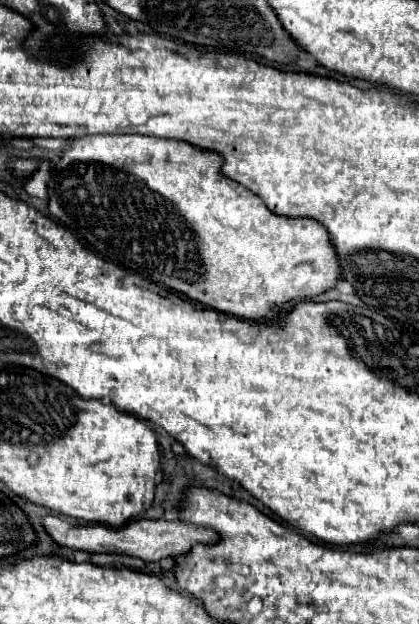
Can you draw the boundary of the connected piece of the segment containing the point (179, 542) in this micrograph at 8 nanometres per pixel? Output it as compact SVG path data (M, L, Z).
M48 515L44 517L44 527L50 533L50 537L62 547L82 549L88 553L124 553L124 555L140 557L142 561L184 557L192 551L196 543L210 545L216 543L218 539L218 533L212 527L198 527L182 519L136 519L120 529L112 529L104 525L68 525L68 521L60 519L58 515Z

